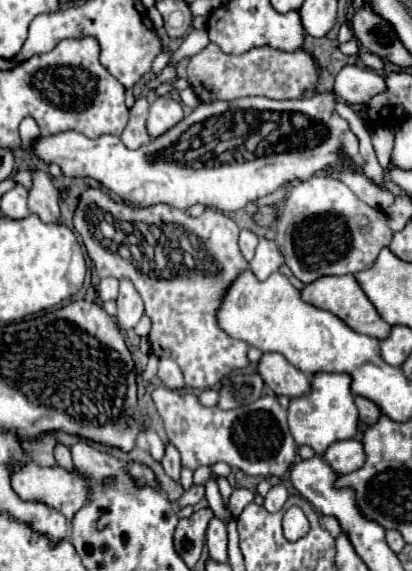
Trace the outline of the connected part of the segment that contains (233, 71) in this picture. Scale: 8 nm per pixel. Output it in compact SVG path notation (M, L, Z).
M209 43L201 53L191 57L187 75L197 97L205 103L219 99L233 101L249 95L261 95L267 99L299 99L305 89L315 89L317 85L315 59L305 49L289 53L273 47L257 47L243 55L227 55L215 43Z

